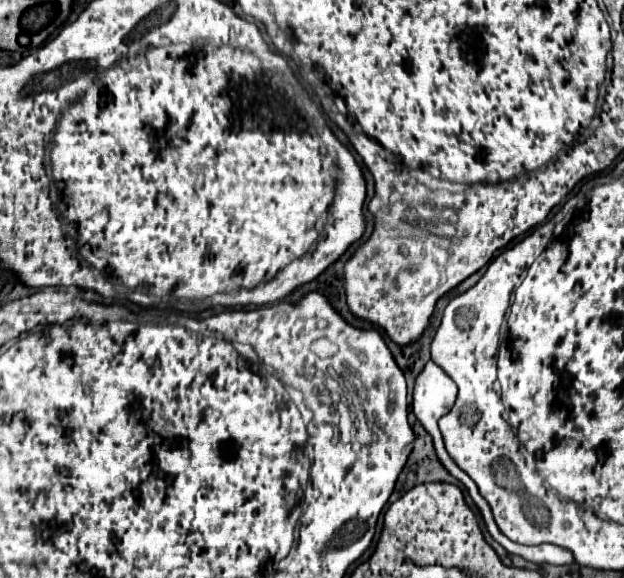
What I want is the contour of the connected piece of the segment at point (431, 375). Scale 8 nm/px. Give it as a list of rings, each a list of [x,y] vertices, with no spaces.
[[[428,361],[414,385],[414,411],[450,411],[456,401],[456,383],[434,363]]]

